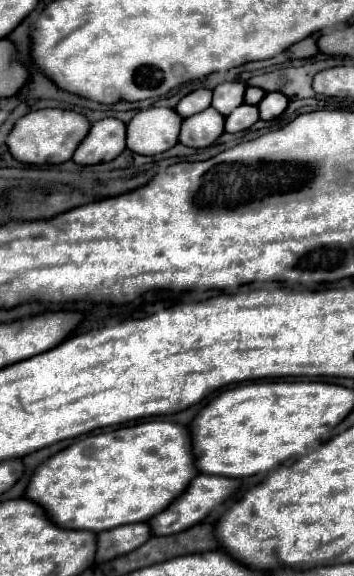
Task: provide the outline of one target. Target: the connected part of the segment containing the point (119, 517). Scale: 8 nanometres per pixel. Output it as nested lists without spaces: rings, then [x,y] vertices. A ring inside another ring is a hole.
[[[145,421],[109,433],[89,435],[43,461],[29,479],[25,499],[41,505],[47,517],[61,529],[87,529],[97,533],[127,523],[149,521],[153,515],[167,509],[171,501],[185,491],[189,481],[199,475],[193,465],[191,449],[187,427],[171,421]]]

